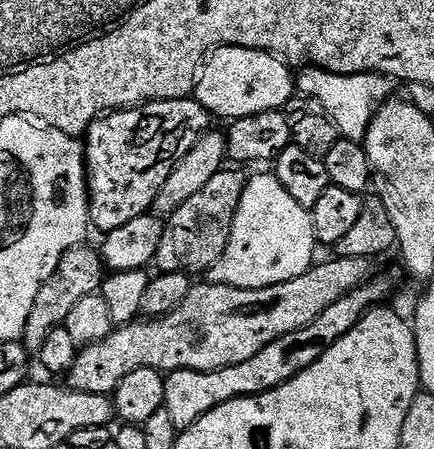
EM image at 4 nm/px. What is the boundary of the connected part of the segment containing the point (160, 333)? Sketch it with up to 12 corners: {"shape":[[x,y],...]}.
{"shape":[[333,258],[292,281],[209,281],[81,348],[75,391],[132,369],[219,371],[312,325],[375,274]]}

